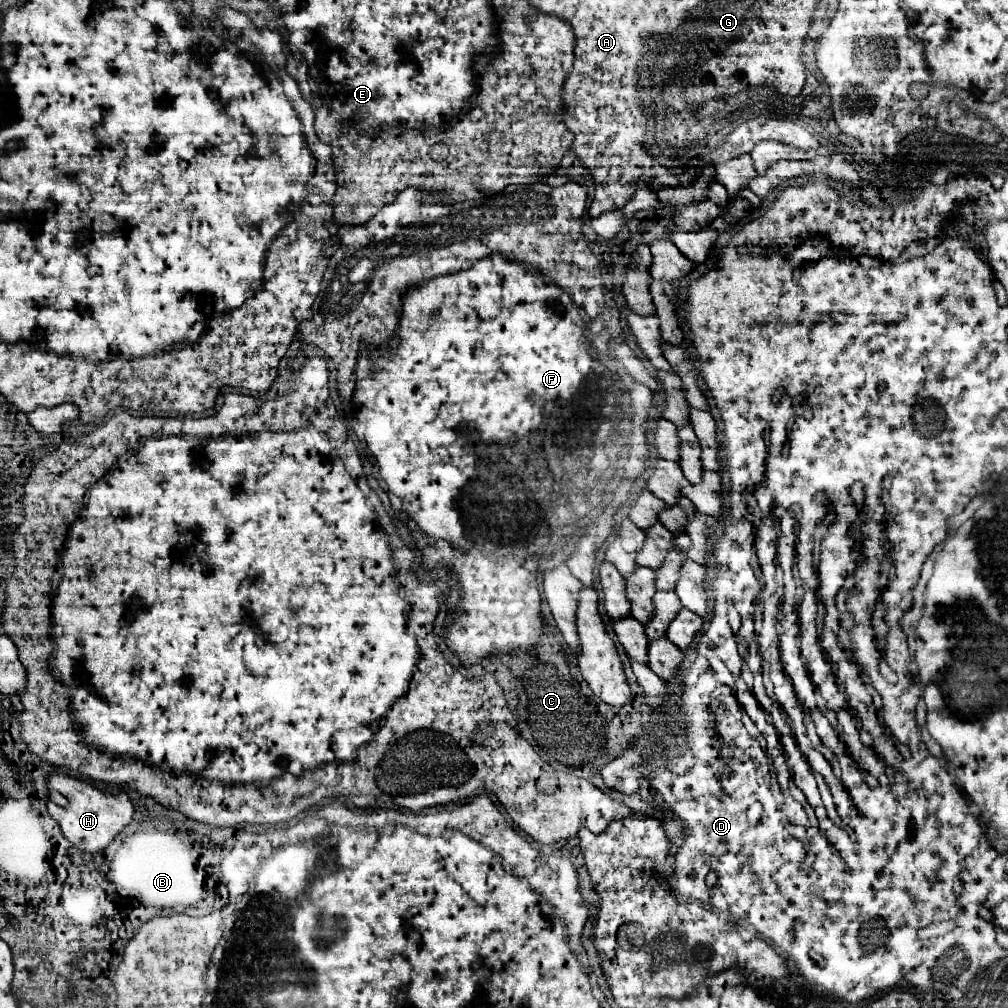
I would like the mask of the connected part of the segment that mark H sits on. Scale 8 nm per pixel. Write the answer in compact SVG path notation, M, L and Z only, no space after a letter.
M54 773L48 777L48 785L52 791L58 791L60 795L64 795L68 799L68 807L60 807L56 803L48 803L48 813L58 821L64 837L80 851L86 853L98 853L102 849L108 847L108 843L132 821L132 803L126 797L126 793L118 793L118 795L106 795L102 791L98 791L96 787L78 781L74 777L62 775L62 773Z

